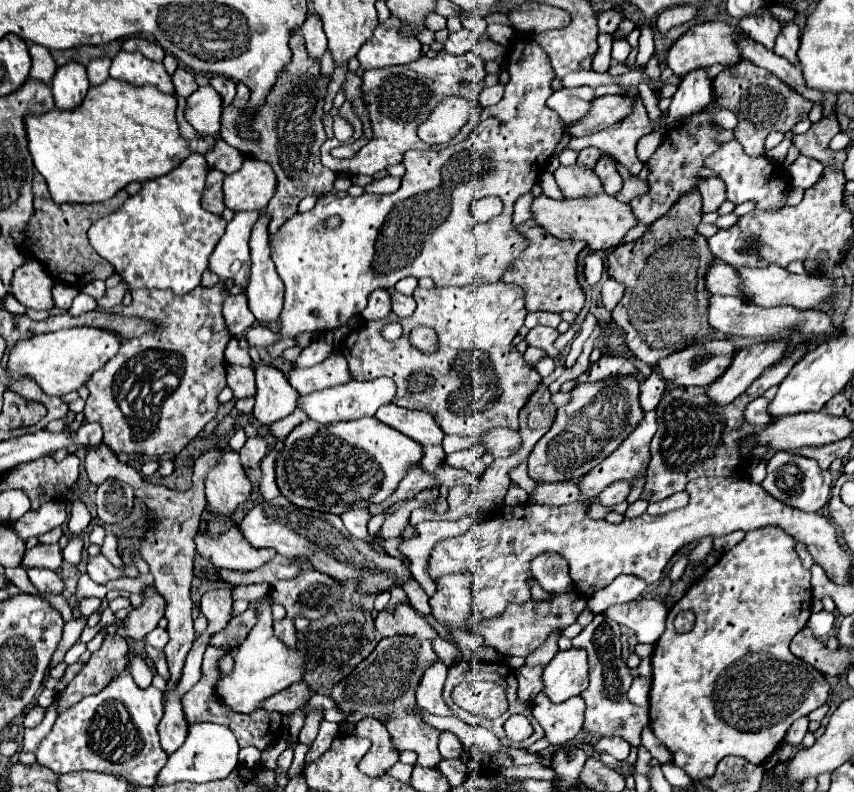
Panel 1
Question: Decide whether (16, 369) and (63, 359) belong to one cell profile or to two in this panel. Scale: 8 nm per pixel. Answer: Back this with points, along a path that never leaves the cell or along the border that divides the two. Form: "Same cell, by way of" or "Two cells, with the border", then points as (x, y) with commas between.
Same cell, by way of (48, 363)

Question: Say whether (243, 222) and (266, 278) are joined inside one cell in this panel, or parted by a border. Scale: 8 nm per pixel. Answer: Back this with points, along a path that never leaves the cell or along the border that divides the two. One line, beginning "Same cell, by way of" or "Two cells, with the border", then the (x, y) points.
Two cells, with the border (244, 289), (249, 285), (250, 280), (251, 263), (249, 238), (253, 226), (256, 224), (256, 221), (258, 220), (259, 211)

